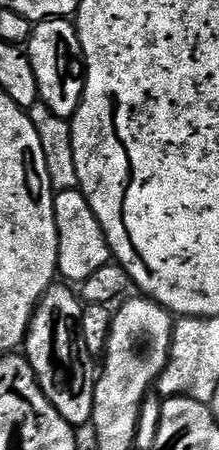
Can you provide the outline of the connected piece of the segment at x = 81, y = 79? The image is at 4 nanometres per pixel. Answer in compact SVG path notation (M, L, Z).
M70 18L47 19L35 24L31 40L26 45L26 53L37 77L39 98L46 107L53 109L57 117L70 120L83 100L83 90L87 80L87 68L83 66L83 50L79 40L79 30Z

